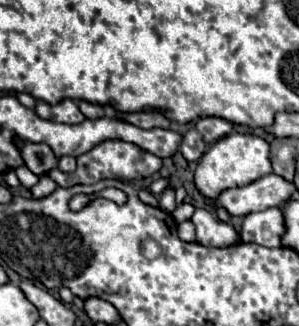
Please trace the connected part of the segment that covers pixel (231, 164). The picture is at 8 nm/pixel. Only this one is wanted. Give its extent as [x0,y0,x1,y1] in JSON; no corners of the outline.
[195,134,271,200]

